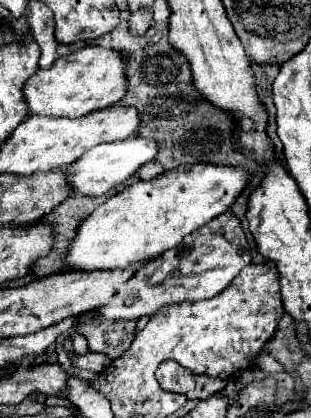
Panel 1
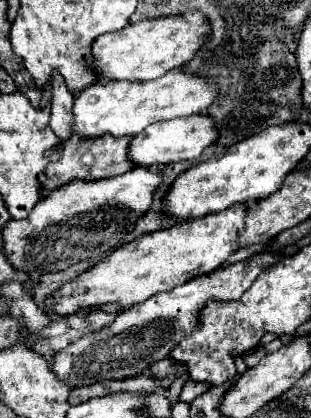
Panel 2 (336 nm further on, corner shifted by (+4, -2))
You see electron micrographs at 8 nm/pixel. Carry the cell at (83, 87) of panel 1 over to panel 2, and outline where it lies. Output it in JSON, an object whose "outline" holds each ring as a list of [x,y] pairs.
{"outline":[[[186,12],[180,16],[166,16],[154,20],[142,20],[128,24],[126,28],[102,34],[92,44],[92,56],[98,78],[108,80],[154,80],[166,72],[180,68],[186,60],[200,50],[204,40],[210,36],[210,22],[202,12]]]}

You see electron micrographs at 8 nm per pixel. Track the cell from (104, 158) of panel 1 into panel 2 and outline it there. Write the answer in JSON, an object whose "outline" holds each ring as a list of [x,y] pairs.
{"outline":[[[206,112],[192,114],[192,116],[176,118],[176,120],[156,122],[152,126],[148,126],[144,132],[136,134],[130,142],[130,158],[136,166],[144,166],[144,168],[154,170],[158,166],[168,166],[168,164],[174,164],[174,162],[196,160],[216,140],[218,140],[216,120]]]}

